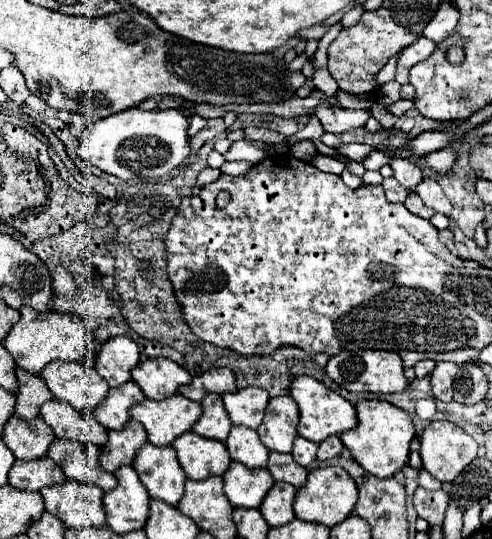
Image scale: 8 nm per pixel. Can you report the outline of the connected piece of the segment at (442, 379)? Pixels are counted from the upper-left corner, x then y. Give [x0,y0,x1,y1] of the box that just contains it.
[432,363,468,402]

